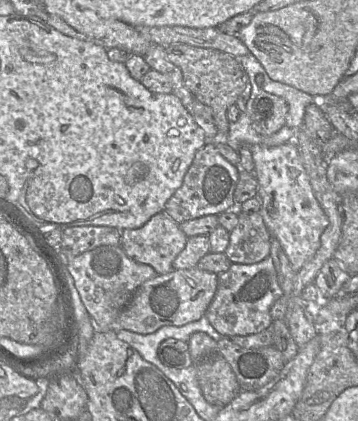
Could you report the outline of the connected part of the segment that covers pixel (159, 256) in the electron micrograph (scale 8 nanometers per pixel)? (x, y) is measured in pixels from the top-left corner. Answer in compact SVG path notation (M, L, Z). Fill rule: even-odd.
M162 211L139 228L123 229L120 246L128 257L150 265L161 275L173 270L173 262L187 239L180 225Z

